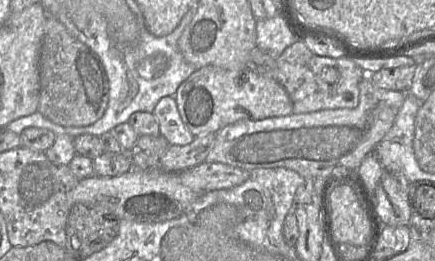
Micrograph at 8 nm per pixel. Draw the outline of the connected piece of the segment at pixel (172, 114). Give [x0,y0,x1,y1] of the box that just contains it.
[153,96,195,145]

